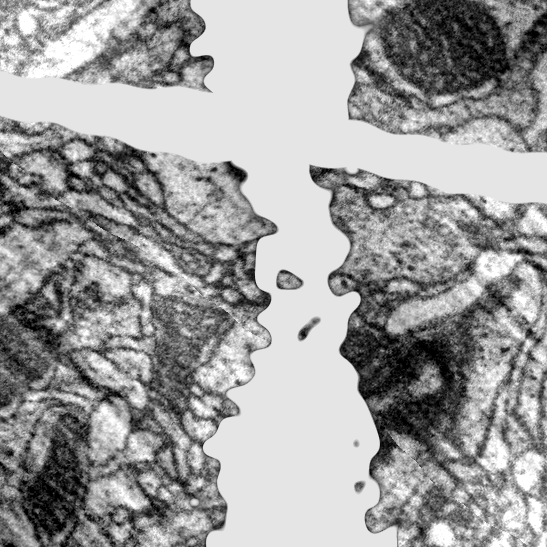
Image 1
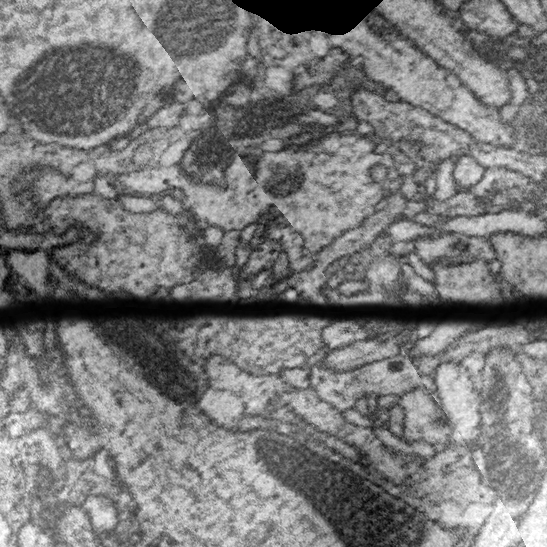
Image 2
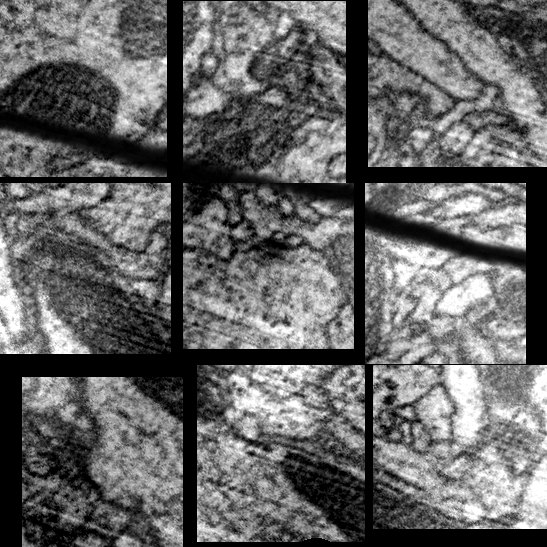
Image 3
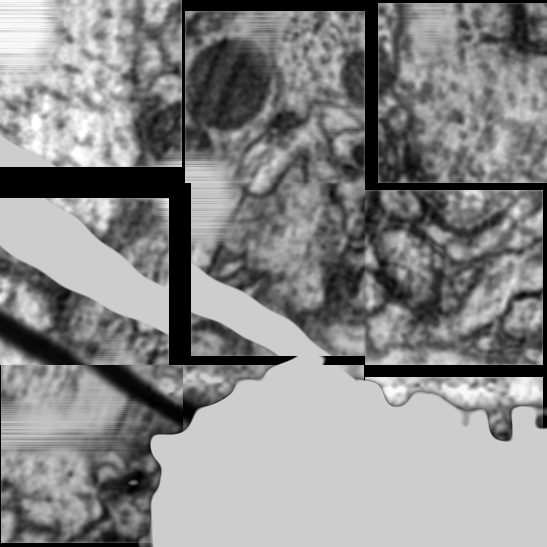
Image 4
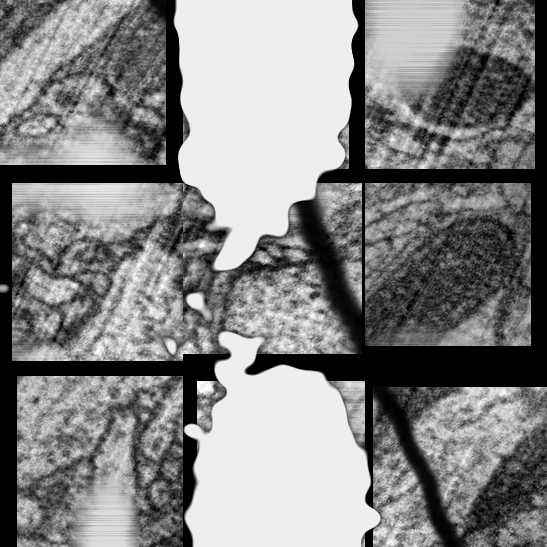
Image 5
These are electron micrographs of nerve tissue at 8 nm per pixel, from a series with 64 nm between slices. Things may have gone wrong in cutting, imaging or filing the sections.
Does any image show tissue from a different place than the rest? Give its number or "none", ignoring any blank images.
4

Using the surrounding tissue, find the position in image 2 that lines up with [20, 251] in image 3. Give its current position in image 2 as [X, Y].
[22, 290]

